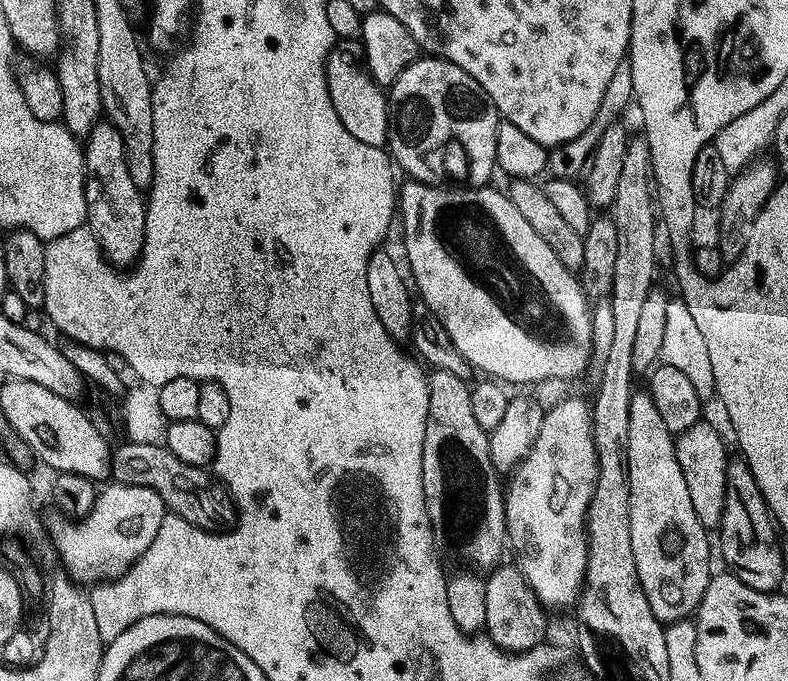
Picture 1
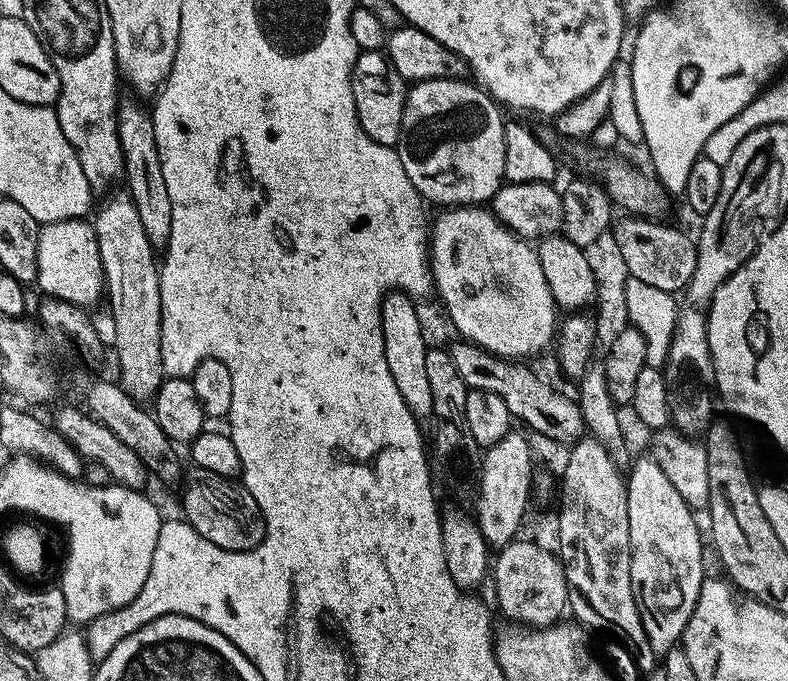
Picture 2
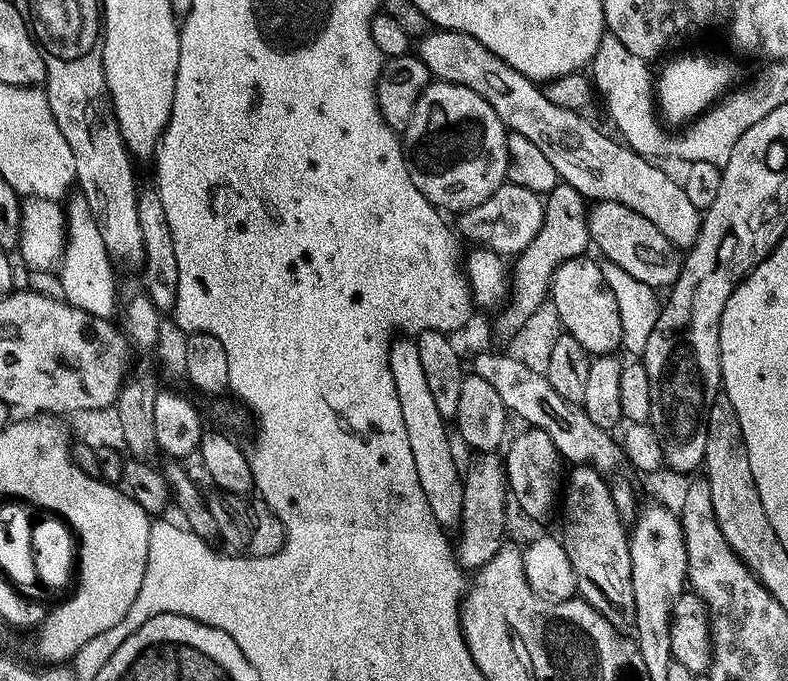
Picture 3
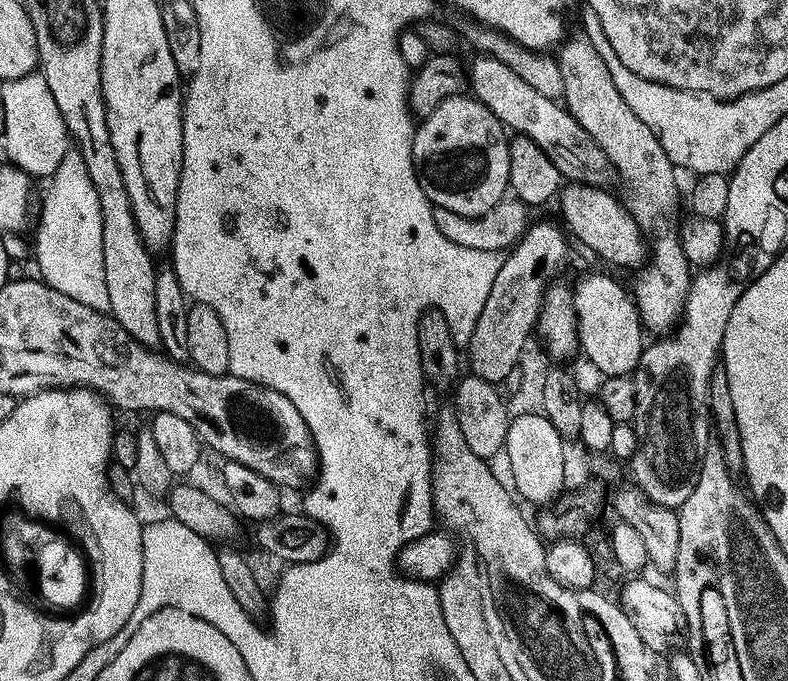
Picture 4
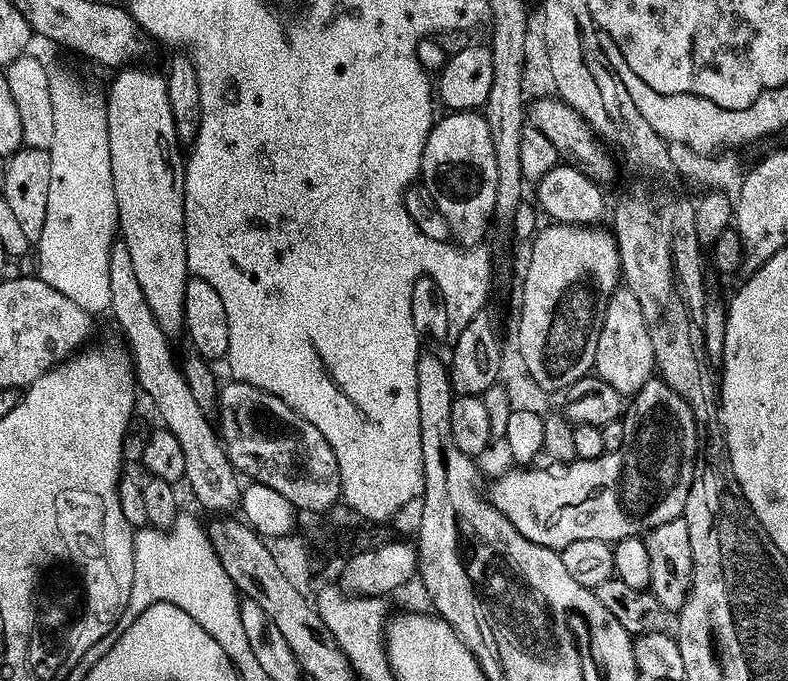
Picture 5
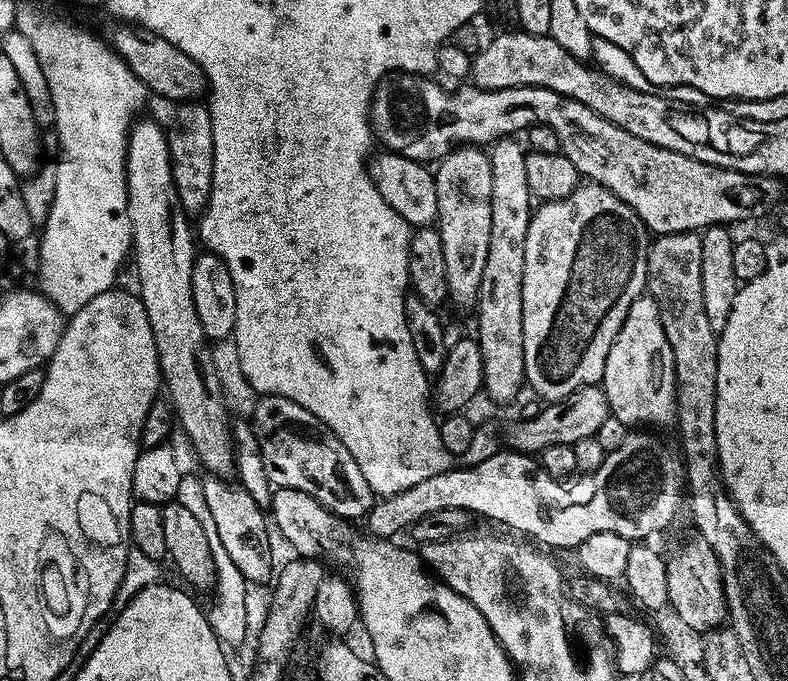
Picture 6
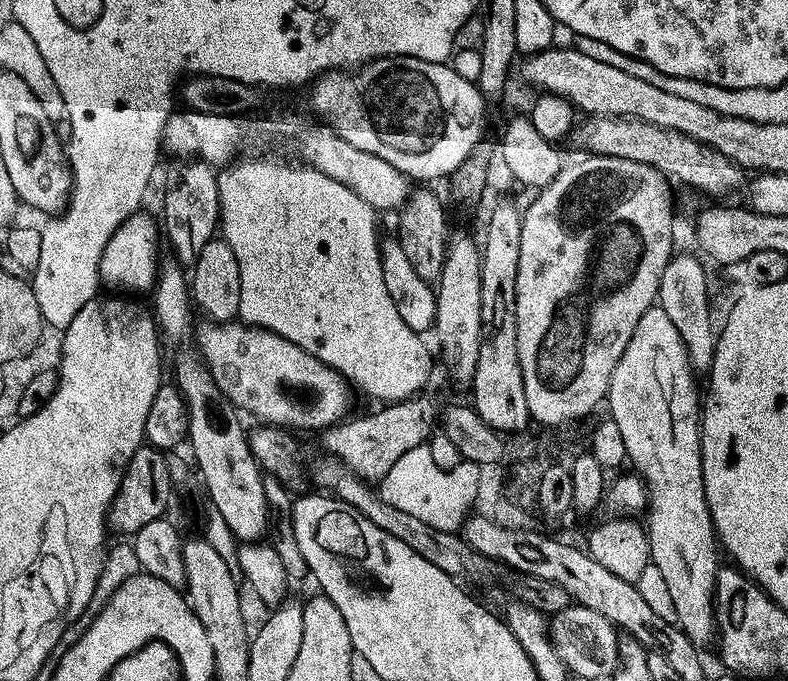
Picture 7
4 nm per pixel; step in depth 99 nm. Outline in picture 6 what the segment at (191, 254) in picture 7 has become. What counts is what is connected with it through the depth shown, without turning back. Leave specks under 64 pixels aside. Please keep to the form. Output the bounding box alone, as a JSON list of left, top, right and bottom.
[167,102,214,214]

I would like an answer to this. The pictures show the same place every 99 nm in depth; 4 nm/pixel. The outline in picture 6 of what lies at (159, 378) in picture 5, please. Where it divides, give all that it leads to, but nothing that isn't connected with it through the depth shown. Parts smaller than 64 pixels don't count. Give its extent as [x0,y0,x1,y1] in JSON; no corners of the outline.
[203,475,274,585]

